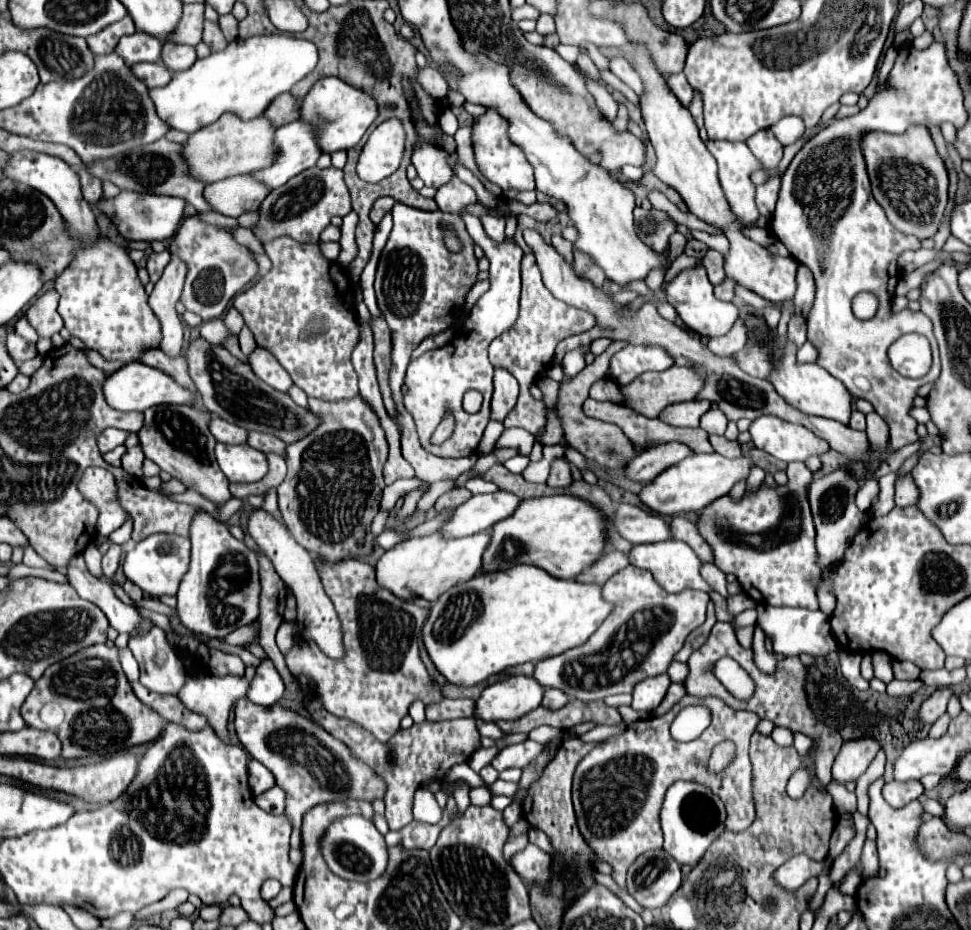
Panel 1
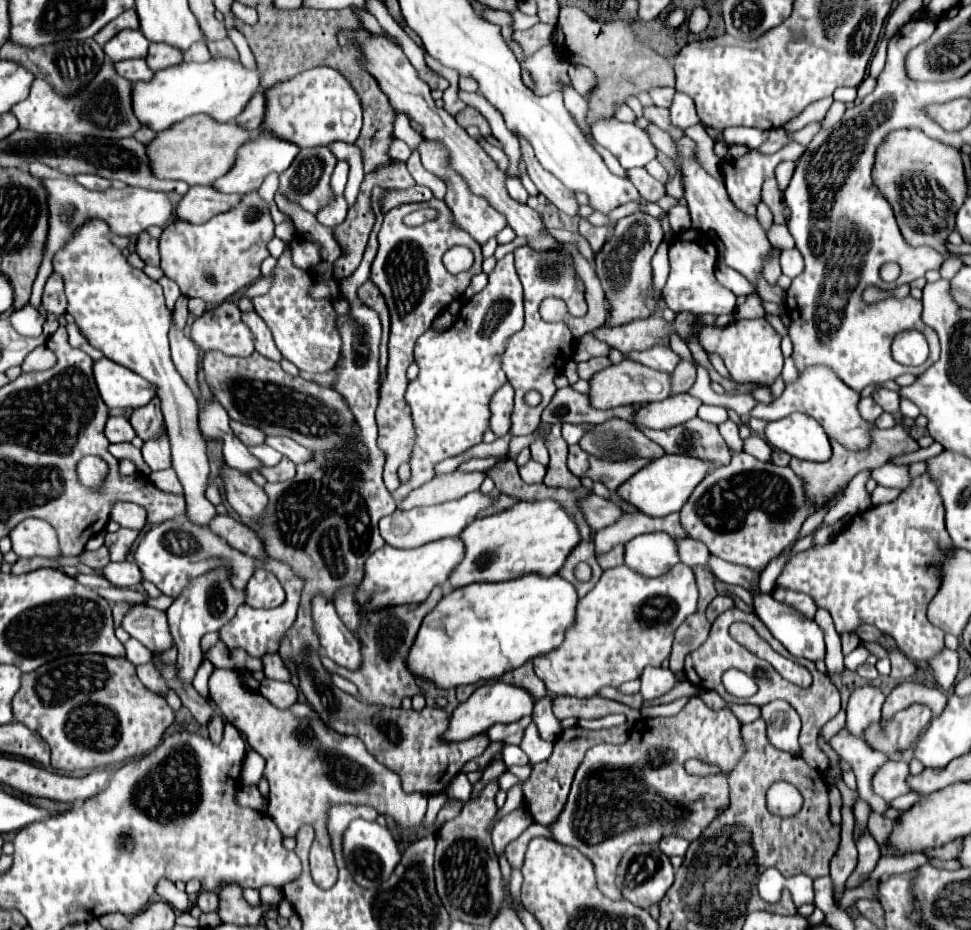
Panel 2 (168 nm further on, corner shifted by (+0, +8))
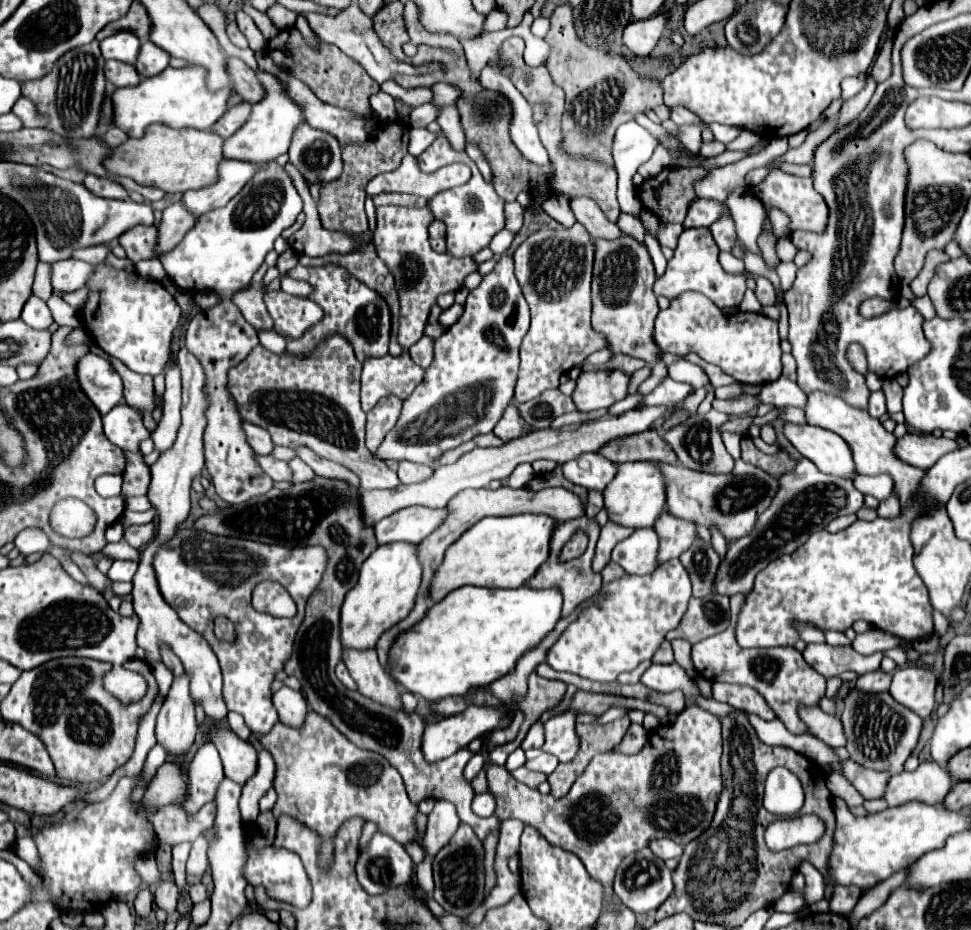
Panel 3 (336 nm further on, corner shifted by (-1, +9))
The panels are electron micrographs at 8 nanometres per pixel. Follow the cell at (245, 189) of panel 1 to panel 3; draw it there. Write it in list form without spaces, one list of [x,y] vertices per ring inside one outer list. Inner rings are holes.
[[[182,202],[170,204],[164,210],[162,222],[158,226],[158,240],[156,240],[156,250],[154,258],[160,258],[160,254],[168,254],[168,250],[176,248],[176,244],[184,238],[184,234],[196,224],[196,216],[192,216]]]

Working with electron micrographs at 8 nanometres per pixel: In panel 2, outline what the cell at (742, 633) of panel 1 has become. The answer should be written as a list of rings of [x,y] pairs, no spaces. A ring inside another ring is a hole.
[[[717,595],[717,597],[711,601],[711,605],[707,607],[707,619],[713,621],[717,615],[721,615],[723,611],[727,611],[727,609],[731,609],[731,607],[735,607],[735,603],[733,603],[731,597]]]

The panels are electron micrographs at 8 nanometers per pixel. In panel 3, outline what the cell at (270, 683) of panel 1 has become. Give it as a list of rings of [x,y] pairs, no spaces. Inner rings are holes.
[[[284,686],[282,690],[278,690],[274,694],[274,706],[280,714],[280,722],[284,726],[290,726],[290,728],[300,728],[304,724],[304,718],[308,714],[308,706],[306,706],[306,700],[300,692]]]

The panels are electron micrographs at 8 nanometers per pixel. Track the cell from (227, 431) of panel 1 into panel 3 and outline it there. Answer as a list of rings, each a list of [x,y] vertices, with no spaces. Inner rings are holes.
[[[244,422],[244,430],[246,430],[246,436],[248,436],[248,444],[254,448],[256,454],[270,454],[272,448],[274,448],[274,442],[270,440],[270,434],[268,430],[256,426],[256,424],[248,424]]]

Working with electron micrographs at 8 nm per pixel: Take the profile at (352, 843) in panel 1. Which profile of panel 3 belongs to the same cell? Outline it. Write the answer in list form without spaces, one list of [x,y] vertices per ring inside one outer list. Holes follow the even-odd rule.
[[[376,832],[368,848],[360,852],[356,872],[358,882],[368,894],[382,894],[412,882],[414,862],[400,842]]]

